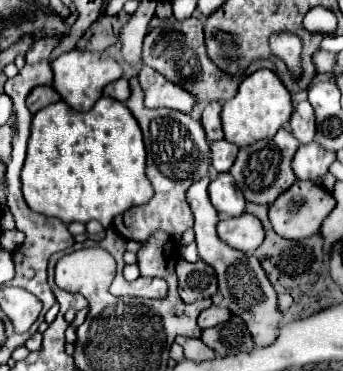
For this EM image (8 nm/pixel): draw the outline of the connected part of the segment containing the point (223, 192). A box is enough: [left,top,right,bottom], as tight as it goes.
[208,172,246,216]

